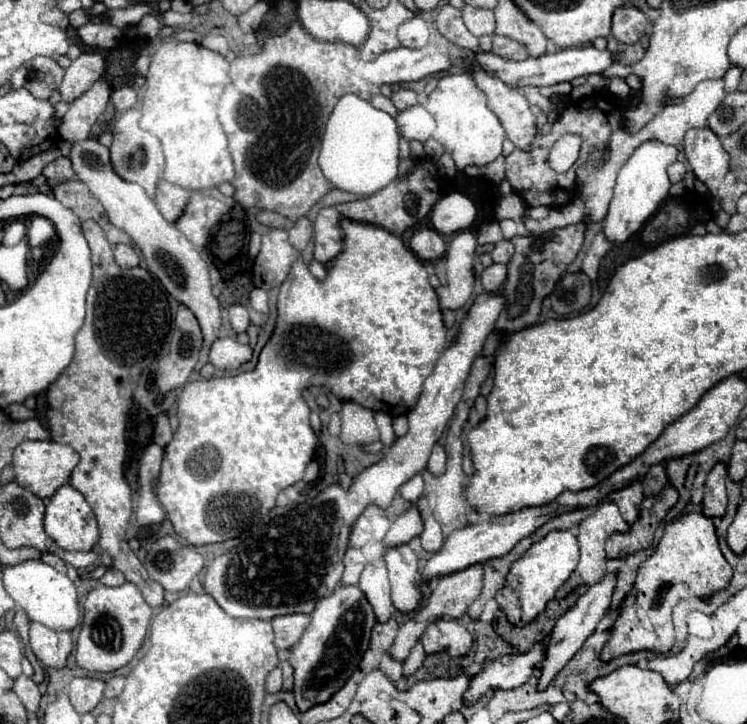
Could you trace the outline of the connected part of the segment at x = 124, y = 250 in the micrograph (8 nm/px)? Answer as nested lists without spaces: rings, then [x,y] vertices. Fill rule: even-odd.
[[[114,245],[114,259],[122,269],[138,267],[138,263],[140,263],[136,249],[130,247],[130,245]]]

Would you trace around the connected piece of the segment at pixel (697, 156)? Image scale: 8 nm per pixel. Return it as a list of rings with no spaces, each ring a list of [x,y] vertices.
[[[690,129],[684,139],[684,155],[696,179],[700,179],[712,193],[728,173],[728,153],[724,151],[718,135],[706,129]]]

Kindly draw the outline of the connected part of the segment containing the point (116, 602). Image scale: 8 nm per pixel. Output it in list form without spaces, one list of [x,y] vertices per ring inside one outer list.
[[[126,581],[120,587],[98,585],[92,589],[84,603],[84,623],[76,645],[78,665],[82,669],[98,673],[112,673],[128,665],[144,643],[152,615],[152,607],[146,605],[140,589],[134,583]]]

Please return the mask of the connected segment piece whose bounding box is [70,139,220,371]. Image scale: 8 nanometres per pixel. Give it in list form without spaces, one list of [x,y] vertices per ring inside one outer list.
[[[86,139],[86,141],[74,143],[70,155],[72,155],[70,159],[72,159],[72,167],[74,167],[76,175],[80,177],[80,181],[84,181],[88,185],[88,189],[94,193],[94,197],[98,197],[98,201],[104,205],[110,223],[116,225],[118,229],[126,231],[134,239],[136,247],[142,251],[142,255],[148,263],[150,273],[154,273],[160,279],[160,283],[164,285],[164,289],[174,299],[178,299],[178,303],[188,307],[194,313],[194,317],[198,319],[202,335],[204,335],[204,345],[202,345],[200,359],[198,359],[198,365],[194,371],[200,371],[208,363],[210,347],[218,339],[218,331],[220,331],[220,305],[218,305],[218,299],[210,291],[210,277],[208,277],[208,267],[206,267],[204,259],[194,249],[194,245],[186,239],[186,235],[182,235],[176,229],[176,225],[170,225],[162,217],[156,203],[146,195],[146,191],[140,185],[126,183],[114,173],[112,165],[110,165],[108,147],[100,145],[96,139]]]

